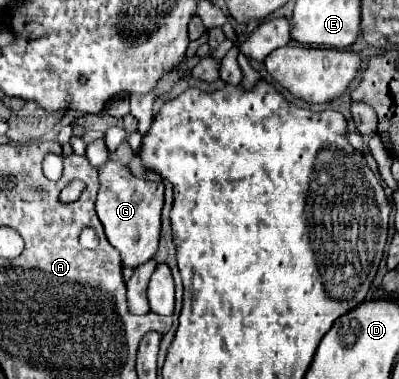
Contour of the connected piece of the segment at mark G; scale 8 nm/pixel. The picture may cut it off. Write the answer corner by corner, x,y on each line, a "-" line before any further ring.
107,161
99,167
99,195
97,195
97,215
103,223
107,241
119,251
123,267
139,267
147,263
159,245
159,231
161,231
161,209
163,209
163,183
137,179
131,175
129,167

